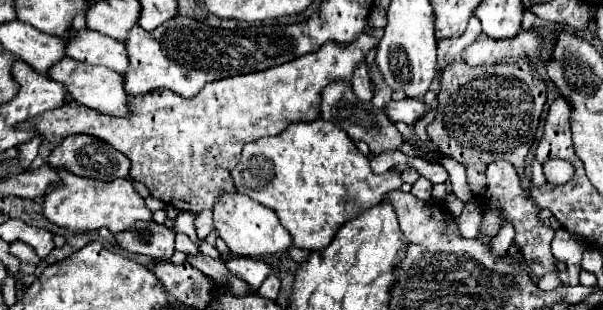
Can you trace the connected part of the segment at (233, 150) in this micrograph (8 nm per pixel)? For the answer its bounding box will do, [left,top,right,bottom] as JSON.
[28,34,376,214]

